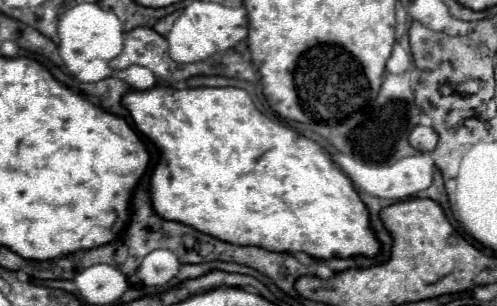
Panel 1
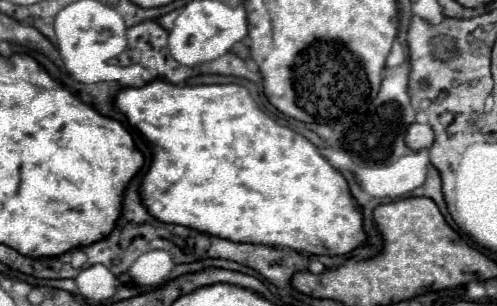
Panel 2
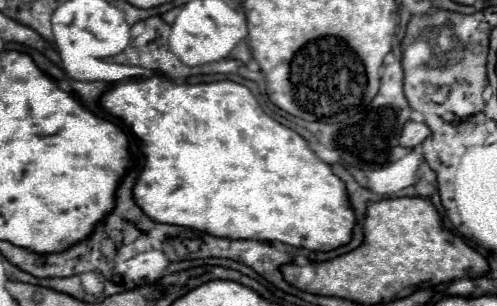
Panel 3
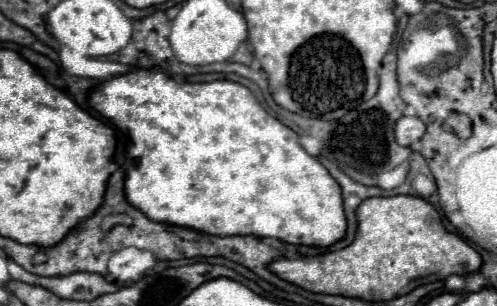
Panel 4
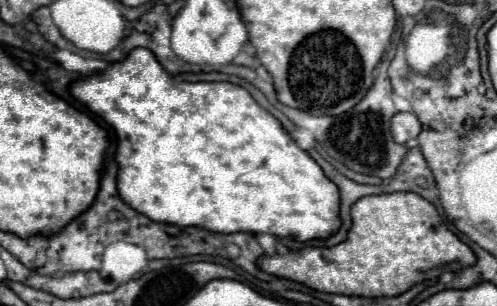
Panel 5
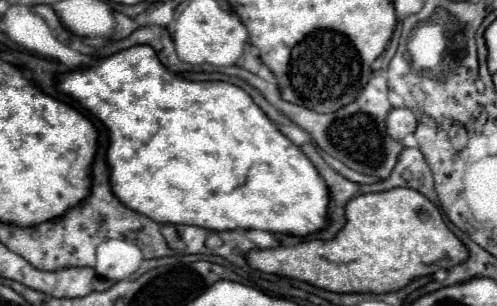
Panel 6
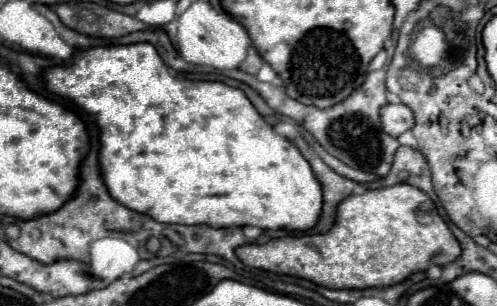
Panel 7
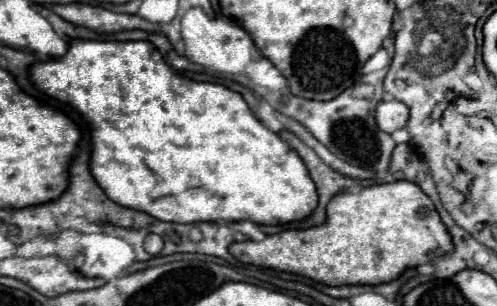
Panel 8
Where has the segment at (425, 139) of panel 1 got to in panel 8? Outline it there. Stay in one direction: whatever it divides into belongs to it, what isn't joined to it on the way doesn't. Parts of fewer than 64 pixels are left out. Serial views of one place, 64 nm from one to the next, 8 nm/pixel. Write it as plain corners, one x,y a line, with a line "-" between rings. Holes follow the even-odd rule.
392,100
392,102
380,102
376,106
376,126
382,130
382,132
388,132
392,134
394,130
406,126
406,120
408,120
408,108
398,102
398,100

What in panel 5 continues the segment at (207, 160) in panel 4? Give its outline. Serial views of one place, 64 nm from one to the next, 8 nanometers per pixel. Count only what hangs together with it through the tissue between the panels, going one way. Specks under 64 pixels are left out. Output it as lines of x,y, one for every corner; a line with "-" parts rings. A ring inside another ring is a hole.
134,48
132,52
128,52
128,56
124,60
112,62
102,72
96,72
96,74
90,74
90,76
84,76
84,78
72,82
70,92
74,94
76,100
86,104
96,116
100,116
106,124
112,126
116,140
118,140
114,160
118,164
116,186
118,186
120,198
128,206
136,208
136,212
148,216
150,220
156,220
162,224
176,224
176,226
198,226
198,228
218,232
218,234
270,232
276,236
292,236
298,242
306,242
312,238
328,238
332,232
336,232
340,228
340,216
338,216
340,196
338,196
336,184
332,184
324,176
322,168
310,158
310,154
304,152
302,148
298,148
296,142
292,140
292,136
282,128
282,124
272,114
268,114
262,106
258,106
254,102
254,98
248,94
248,90
244,90
242,86
236,86
230,82
176,82
160,66
156,56
152,56
152,52
148,52
148,48

